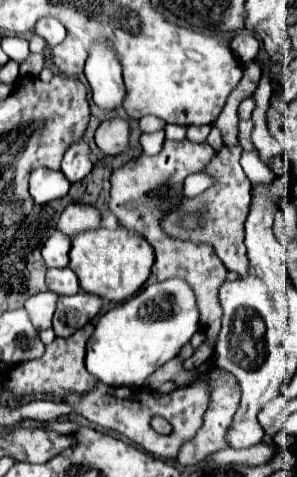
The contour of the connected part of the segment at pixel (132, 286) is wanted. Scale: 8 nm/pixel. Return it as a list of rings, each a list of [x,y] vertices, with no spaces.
[[[103,227],[95,231],[83,231],[73,239],[69,257],[69,269],[77,275],[81,289],[91,295],[109,299],[113,303],[125,301],[143,287],[143,283],[151,275],[151,265],[155,259],[151,245],[143,241],[143,237],[131,235],[123,227],[115,231]]]

